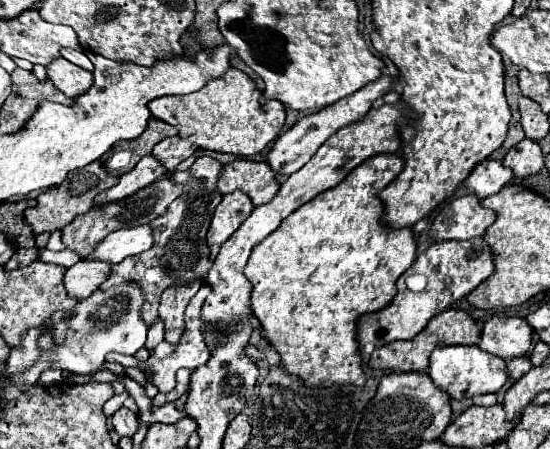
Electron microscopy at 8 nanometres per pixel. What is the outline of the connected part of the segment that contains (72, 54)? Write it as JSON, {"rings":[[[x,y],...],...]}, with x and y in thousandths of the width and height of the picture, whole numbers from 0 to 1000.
{"rings":[[[116,109],[116,114],[109,114],[109,118],[113,118],[113,127],[124,131],[127,140],[135,140],[135,145],[156,154],[156,158],[171,158],[171,145],[167,145],[164,131],[156,127],[156,118],[149,118],[149,114],[135,114],[135,109]]]}

